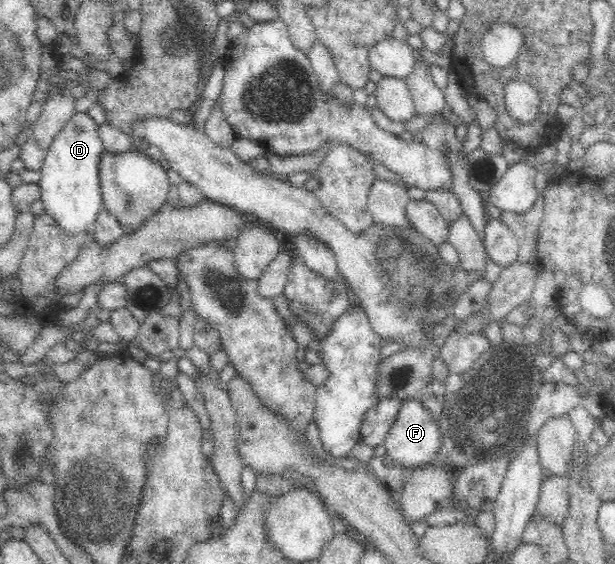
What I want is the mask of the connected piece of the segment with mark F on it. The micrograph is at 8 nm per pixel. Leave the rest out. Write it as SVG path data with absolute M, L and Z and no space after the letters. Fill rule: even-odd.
M406 399L402 403L384 445L386 453L392 458L393 462L401 464L405 468L410 469L436 463L437 452L441 446L440 430L422 401Z

